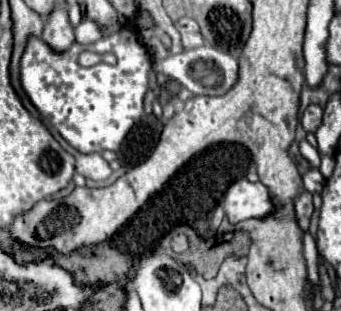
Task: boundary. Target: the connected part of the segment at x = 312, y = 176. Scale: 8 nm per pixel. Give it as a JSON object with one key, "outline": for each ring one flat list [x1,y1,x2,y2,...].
{"outline":[[309,168,307,174,303,176,303,184,309,192,321,192,325,186,325,178,321,176,319,168]]}

